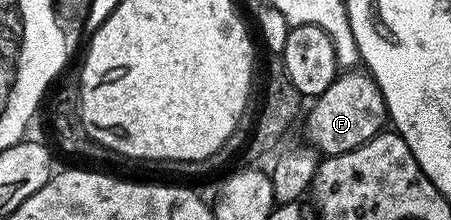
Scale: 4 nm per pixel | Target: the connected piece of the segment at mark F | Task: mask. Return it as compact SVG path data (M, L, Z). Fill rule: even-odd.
M344 70L337 75L334 83L311 101L312 109L308 112L308 121L304 124L307 143L324 156L341 156L343 152L354 150L378 133L385 131L388 120L388 107L382 98L382 90L376 81L364 70Z

